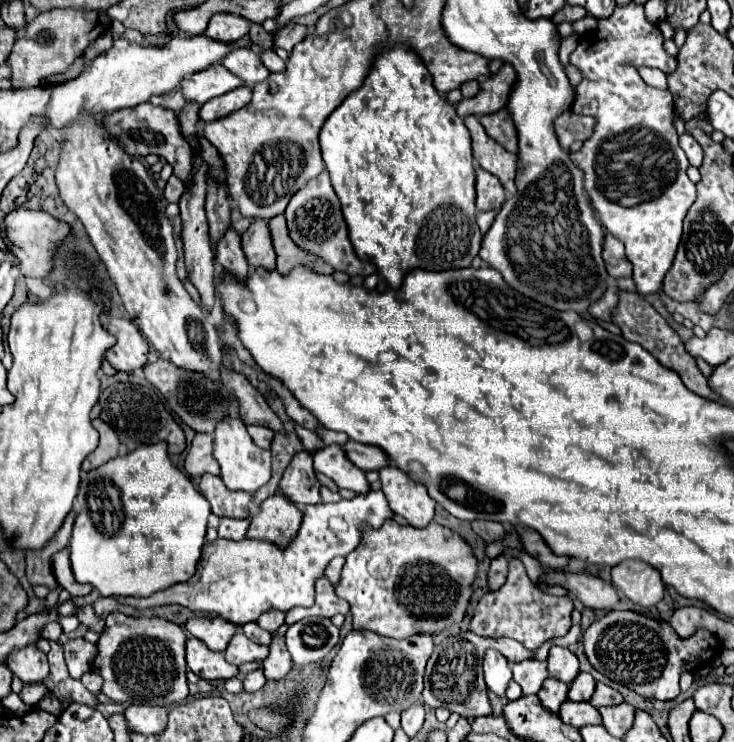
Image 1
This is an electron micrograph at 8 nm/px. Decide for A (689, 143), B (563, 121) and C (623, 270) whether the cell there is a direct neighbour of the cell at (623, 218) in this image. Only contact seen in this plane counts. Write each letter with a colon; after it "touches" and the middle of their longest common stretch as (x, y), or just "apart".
A: touches (683, 151)
B: touches (588, 115)
C: touches (624, 250)

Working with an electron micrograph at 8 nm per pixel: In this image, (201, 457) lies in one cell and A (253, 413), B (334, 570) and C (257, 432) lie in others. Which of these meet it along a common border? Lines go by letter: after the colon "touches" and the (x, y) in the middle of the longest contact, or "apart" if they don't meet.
A: touches (205, 432)
B: apart
C: apart

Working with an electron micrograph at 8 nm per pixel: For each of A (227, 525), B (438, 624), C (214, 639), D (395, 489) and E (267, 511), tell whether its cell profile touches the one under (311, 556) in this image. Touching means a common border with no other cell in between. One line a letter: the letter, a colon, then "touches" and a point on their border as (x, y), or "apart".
A: touches (231, 539)
B: touches (363, 531)
C: touches (220, 617)
D: touches (387, 502)
E: touches (277, 543)

